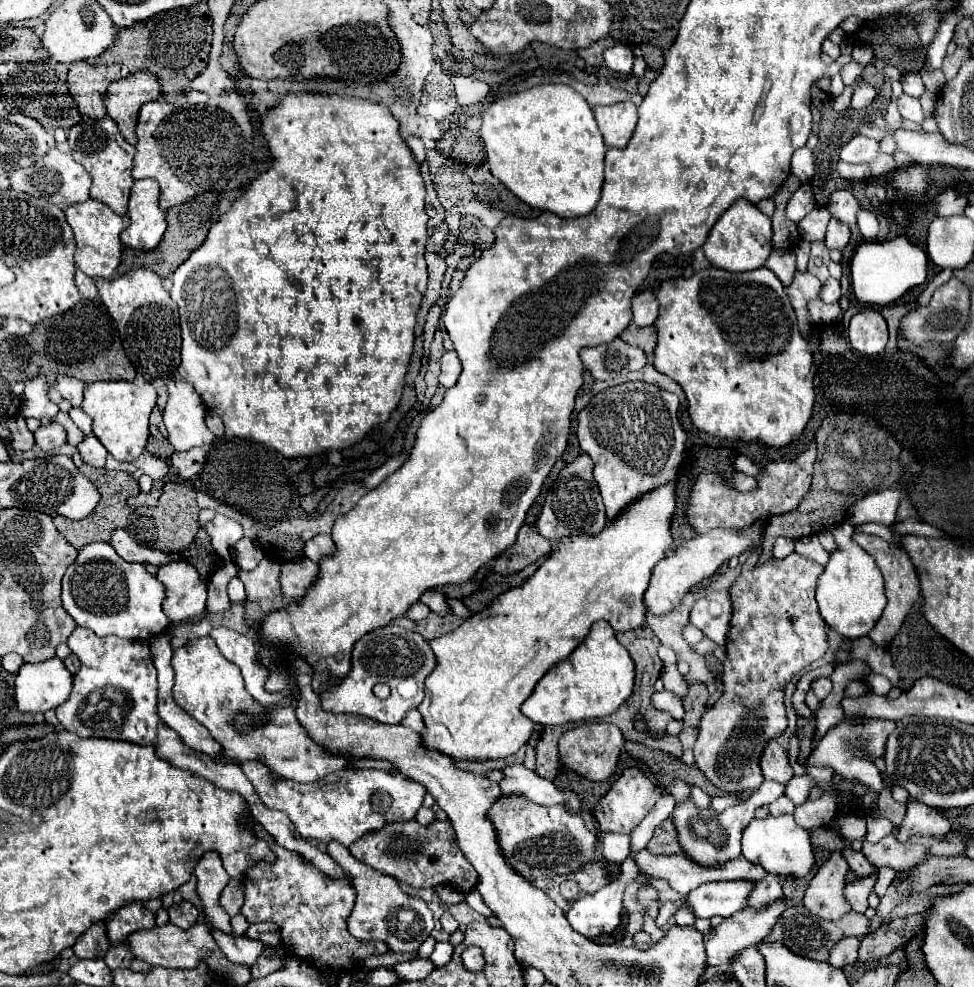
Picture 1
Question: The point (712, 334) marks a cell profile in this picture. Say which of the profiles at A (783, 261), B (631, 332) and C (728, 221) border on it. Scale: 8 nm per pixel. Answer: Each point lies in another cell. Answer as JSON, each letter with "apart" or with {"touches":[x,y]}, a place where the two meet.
{"A":{"touches":[776,276]},"B":{"touches":[656,341]},"C":{"touches":[735,272]}}

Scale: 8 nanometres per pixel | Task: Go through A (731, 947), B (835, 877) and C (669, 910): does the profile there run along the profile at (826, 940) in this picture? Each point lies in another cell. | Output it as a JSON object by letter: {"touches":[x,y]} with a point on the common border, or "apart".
{"A":{"touches":[775,922]},"B":{"touches":[823,918]},"C":"apart"}

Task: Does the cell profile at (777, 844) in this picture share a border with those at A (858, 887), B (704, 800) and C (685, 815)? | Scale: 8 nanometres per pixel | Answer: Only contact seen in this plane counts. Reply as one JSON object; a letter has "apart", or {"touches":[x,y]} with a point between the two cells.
{"A":"apart","B":"apart","C":{"touches":[741,836]}}

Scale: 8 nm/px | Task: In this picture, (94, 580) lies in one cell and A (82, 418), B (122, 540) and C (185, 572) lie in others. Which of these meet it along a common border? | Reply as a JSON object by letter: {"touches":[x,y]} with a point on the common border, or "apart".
{"A":"apart","B":{"touches":[123,558]},"C":{"touches":[163,599]}}

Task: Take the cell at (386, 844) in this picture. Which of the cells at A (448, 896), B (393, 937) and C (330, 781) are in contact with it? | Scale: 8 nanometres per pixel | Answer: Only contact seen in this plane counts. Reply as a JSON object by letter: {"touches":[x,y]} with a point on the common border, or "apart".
{"A":{"touches":[450,886]},"B":{"touches":[371,866]},"C":{"touches":[380,829]}}

